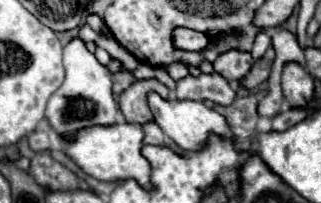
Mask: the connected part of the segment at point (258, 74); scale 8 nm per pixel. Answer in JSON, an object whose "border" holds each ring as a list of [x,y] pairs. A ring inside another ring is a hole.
{"border":[[[268,48],[266,54],[264,54],[258,62],[252,64],[252,70],[250,70],[248,76],[242,80],[242,84],[244,84],[246,88],[250,88],[250,90],[258,88],[262,82],[268,80],[268,76],[270,76],[270,64],[272,64],[272,62],[274,62],[274,50]]]}

